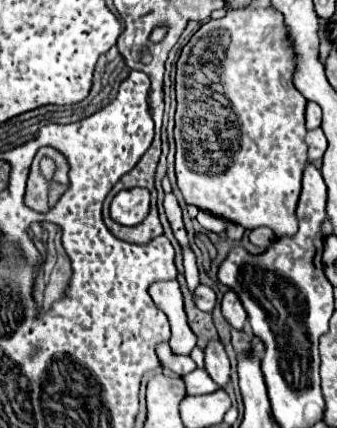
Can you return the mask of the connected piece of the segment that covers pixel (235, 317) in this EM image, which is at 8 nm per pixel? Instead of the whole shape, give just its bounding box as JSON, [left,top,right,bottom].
[221,291,247,329]

